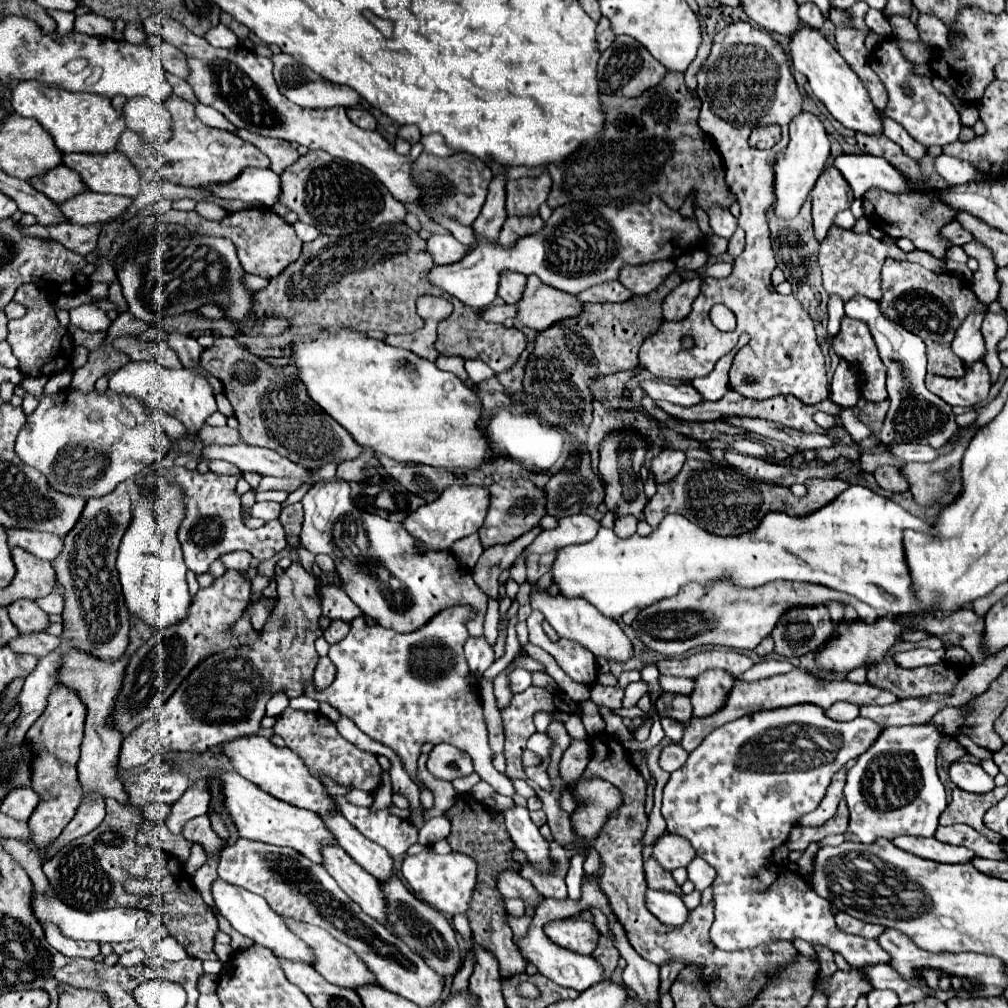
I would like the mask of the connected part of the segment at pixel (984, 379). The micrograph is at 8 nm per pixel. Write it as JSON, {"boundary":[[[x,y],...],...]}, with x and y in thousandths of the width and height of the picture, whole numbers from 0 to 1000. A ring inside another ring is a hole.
{"boundary":[[[968,358],[960,362],[956,376],[938,376],[933,372],[919,372],[919,384],[937,396],[940,402],[952,404],[968,404],[978,398],[982,380],[982,368],[976,358]]]}

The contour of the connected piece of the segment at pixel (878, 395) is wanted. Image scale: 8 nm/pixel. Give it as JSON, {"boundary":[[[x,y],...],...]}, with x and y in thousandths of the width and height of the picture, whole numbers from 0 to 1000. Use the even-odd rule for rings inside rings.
{"boundary":[[[840,313],[835,316],[833,330],[825,338],[825,346],[837,354],[853,370],[855,396],[869,400],[881,395],[879,364],[875,360],[861,322]]]}

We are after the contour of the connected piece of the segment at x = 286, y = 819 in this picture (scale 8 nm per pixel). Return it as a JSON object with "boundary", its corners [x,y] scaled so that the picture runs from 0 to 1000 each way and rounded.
{"boundary":[[[218,765],[216,773],[220,775],[220,789],[222,789],[220,799],[226,805],[230,816],[234,818],[234,824],[238,830],[290,840],[290,842],[302,846],[302,850],[310,852],[312,856],[319,856],[317,838],[329,836],[331,830],[321,820],[321,816],[317,814],[317,811],[313,807],[298,803],[294,799],[286,799],[284,795],[270,791],[268,787],[260,785],[252,777],[238,771],[234,765]]]}

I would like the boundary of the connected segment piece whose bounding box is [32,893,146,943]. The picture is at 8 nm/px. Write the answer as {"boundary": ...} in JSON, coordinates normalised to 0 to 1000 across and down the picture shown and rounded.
{"boundary":[[[34,886],[32,892],[32,900],[34,900],[34,908],[40,912],[40,916],[44,914],[52,914],[56,916],[62,926],[69,932],[77,932],[77,934],[97,934],[97,936],[121,936],[121,934],[131,934],[137,930],[137,912],[141,908],[145,908],[145,904],[137,904],[137,902],[123,902],[123,900],[115,900],[115,902],[107,902],[107,904],[91,904],[91,906],[83,906],[83,904],[75,904],[67,898],[63,898],[60,892],[56,892],[54,886],[48,886],[48,890],[42,890],[38,886]]]}

